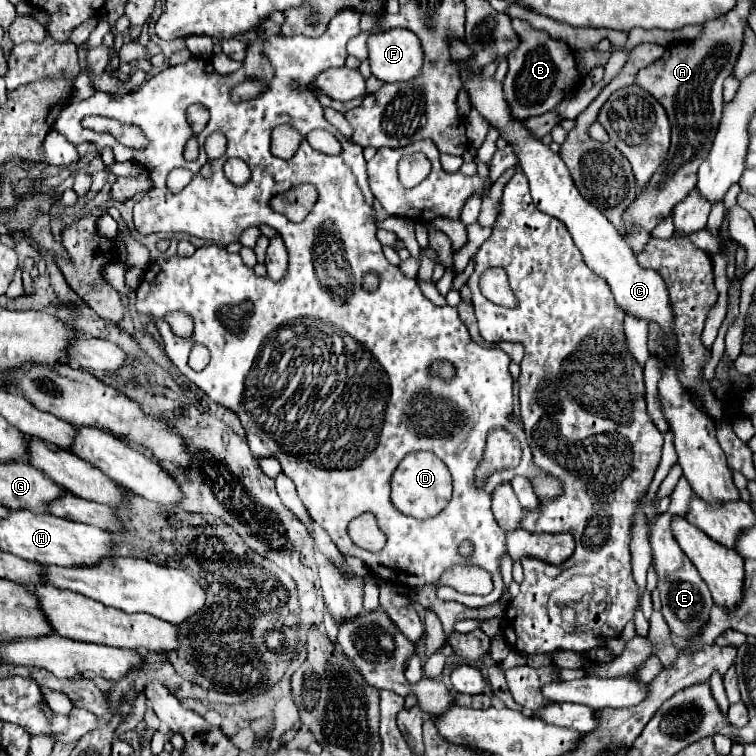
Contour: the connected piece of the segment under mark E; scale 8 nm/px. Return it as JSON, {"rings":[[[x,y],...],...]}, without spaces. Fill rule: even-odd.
{"rings":[[[679,479],[673,495],[671,495],[671,507],[667,513],[659,515],[655,519],[655,523],[651,525],[651,537],[649,537],[649,543],[651,543],[651,549],[653,549],[653,567],[659,575],[659,595],[661,595],[661,603],[663,603],[663,617],[669,625],[669,629],[681,637],[681,639],[691,639],[699,633],[701,625],[707,621],[709,617],[709,609],[713,605],[713,599],[711,599],[711,593],[705,585],[705,581],[699,577],[695,565],[689,561],[689,557],[681,551],[681,547],[677,545],[677,541],[673,541],[673,535],[671,535],[671,527],[669,527],[669,521],[673,515],[685,515],[687,513],[687,503],[693,495],[693,489],[689,489],[689,481],[685,479]]]}

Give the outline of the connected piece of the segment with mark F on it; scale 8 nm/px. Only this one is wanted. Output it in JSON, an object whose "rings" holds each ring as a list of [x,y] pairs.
{"rings":[[[409,29],[377,31],[367,41],[371,73],[385,81],[409,81],[423,65],[423,49],[415,33]]]}

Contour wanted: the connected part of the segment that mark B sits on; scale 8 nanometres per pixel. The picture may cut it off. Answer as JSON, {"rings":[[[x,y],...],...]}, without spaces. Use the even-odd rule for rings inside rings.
{"rings":[[[513,19],[513,29],[519,35],[519,47],[509,55],[509,71],[503,81],[503,93],[511,113],[523,121],[533,115],[553,111],[567,93],[573,93],[581,85],[583,75],[577,69],[577,57],[567,43],[551,39],[545,31],[533,29],[523,19]]]}

